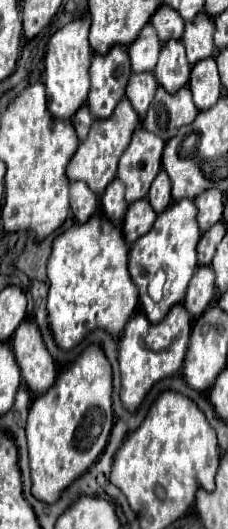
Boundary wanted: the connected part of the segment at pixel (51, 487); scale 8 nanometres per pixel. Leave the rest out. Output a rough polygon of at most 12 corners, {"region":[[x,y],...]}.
{"region":[[95,344],[29,410],[31,494],[57,502],[113,428]]}

